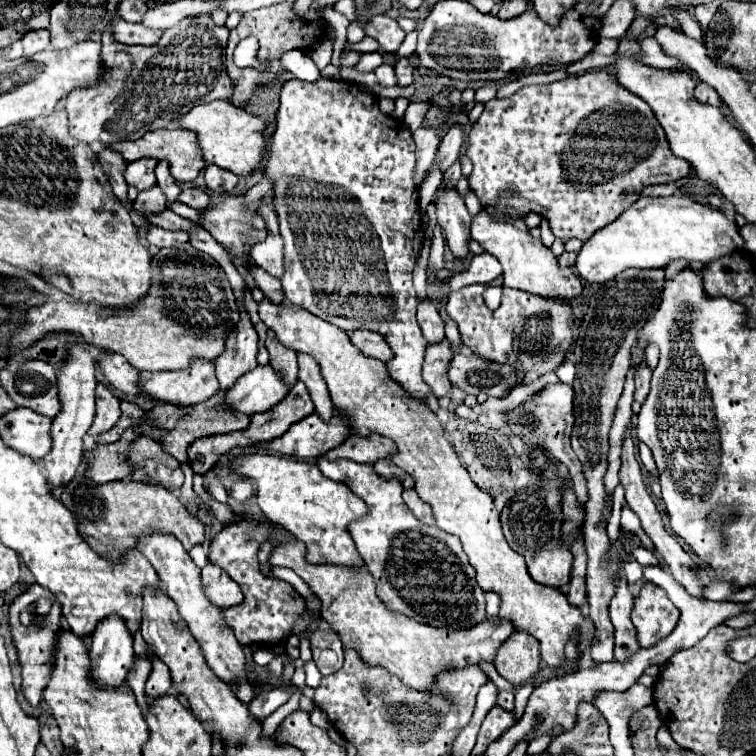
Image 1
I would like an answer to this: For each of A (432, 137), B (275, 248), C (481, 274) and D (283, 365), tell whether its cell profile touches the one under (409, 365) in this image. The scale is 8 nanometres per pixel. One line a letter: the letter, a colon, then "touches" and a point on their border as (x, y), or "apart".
A: touches (416, 159)
B: touches (283, 243)
C: apart
D: apart

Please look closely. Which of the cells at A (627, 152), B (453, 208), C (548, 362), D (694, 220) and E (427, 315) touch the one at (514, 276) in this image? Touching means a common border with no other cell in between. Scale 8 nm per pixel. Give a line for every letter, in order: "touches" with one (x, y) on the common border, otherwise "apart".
A: touches (501, 218)
B: touches (470, 228)
C: touches (541, 296)
D: touches (578, 276)
E: apart

